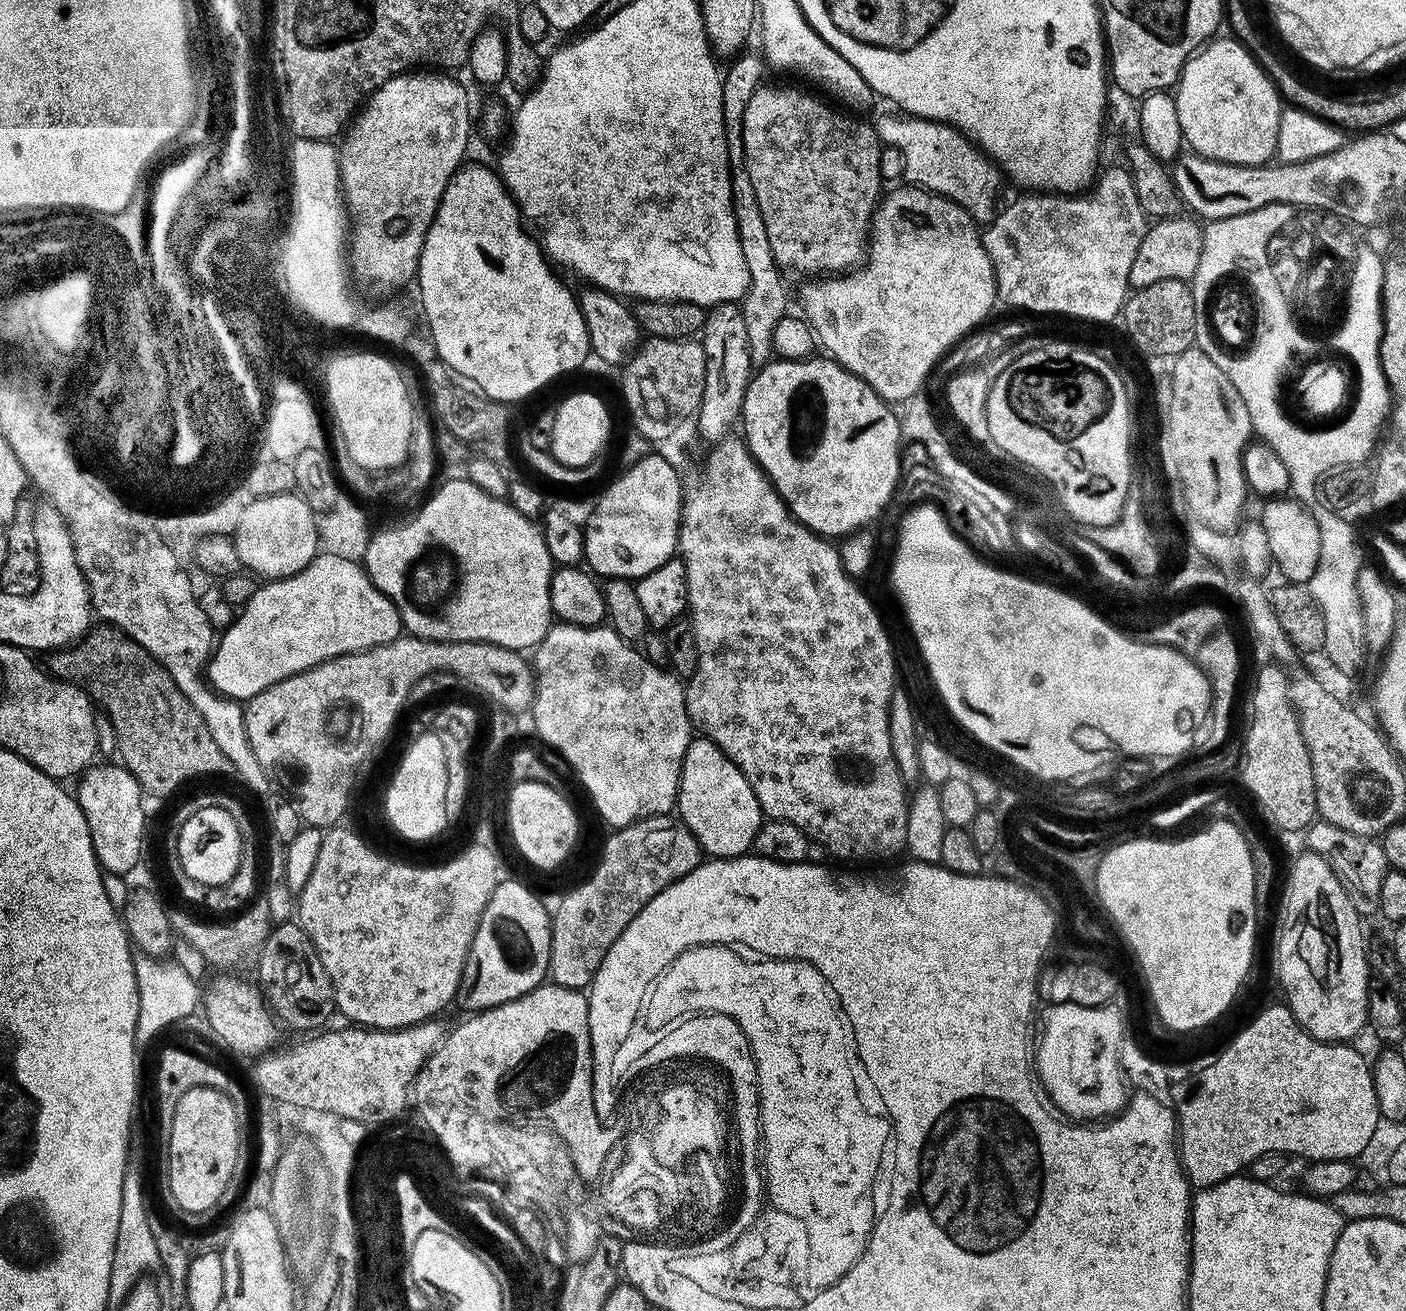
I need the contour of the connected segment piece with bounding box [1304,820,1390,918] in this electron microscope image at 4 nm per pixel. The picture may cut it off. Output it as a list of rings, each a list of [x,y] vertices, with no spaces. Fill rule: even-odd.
[[[1321,820],[1313,821],[1305,829],[1305,847],[1317,853],[1334,870],[1335,877],[1350,898],[1354,910],[1362,918],[1373,916],[1379,911],[1379,894],[1386,873],[1390,870],[1386,862],[1383,845],[1368,836],[1351,834],[1342,827]]]

